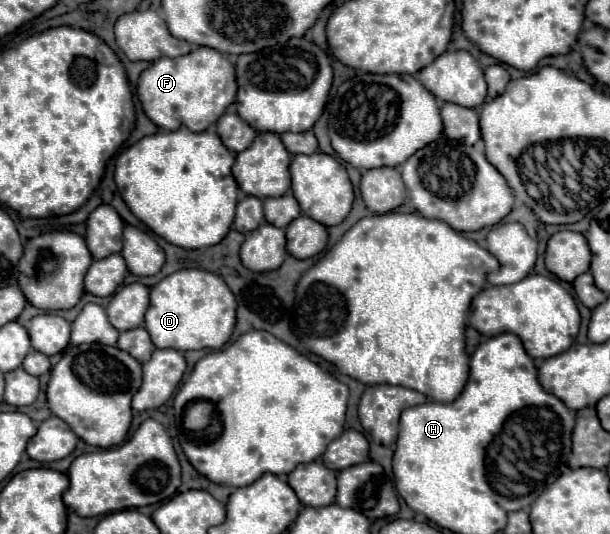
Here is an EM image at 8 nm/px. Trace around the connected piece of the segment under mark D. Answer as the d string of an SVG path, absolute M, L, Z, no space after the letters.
M178 270L150 288L150 308L144 320L146 320L146 330L150 332L150 338L156 348L174 348L178 352L202 350L202 348L218 350L232 336L236 324L236 308L238 308L236 298L220 276L208 270Z

